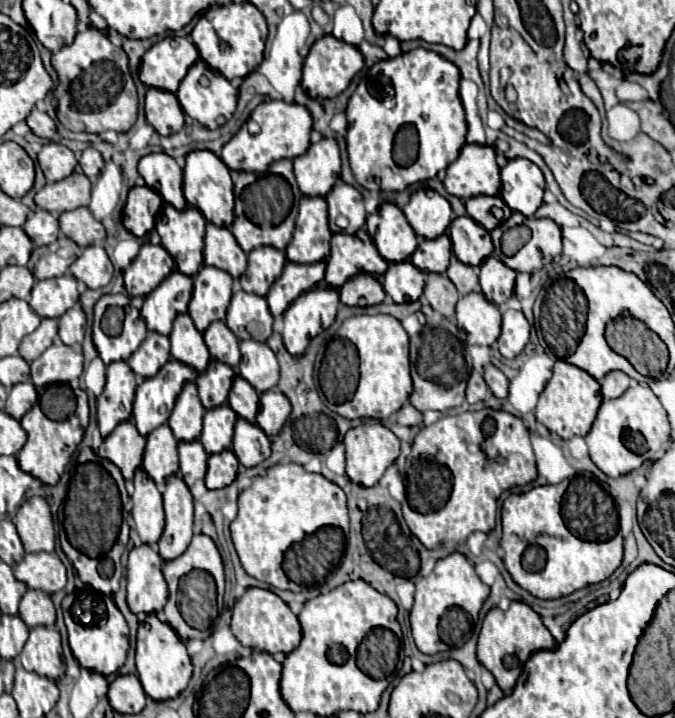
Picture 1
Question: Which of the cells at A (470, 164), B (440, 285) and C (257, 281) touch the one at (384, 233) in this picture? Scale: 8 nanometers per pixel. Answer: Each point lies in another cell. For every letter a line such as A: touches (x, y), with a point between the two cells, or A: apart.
A: apart
B: apart
C: apart

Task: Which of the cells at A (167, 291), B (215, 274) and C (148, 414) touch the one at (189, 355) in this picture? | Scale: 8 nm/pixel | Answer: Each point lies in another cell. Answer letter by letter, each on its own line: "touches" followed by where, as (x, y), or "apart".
A: touches (174, 320)
B: touches (193, 323)
C: touches (185, 364)

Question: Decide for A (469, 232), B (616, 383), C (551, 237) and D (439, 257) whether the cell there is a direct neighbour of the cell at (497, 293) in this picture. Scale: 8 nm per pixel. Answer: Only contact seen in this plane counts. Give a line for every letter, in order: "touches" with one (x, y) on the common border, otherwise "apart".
A: touches (484, 260)
B: apart
C: touches (507, 265)
D: apart

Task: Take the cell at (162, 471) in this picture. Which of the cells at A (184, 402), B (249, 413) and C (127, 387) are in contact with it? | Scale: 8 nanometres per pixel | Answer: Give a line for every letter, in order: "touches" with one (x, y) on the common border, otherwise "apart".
A: touches (172, 433)
B: apart
C: apart

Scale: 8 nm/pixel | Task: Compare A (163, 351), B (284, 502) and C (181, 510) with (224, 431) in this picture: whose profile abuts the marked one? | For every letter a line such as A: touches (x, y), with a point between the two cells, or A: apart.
A: apart
B: apart
C: apart

